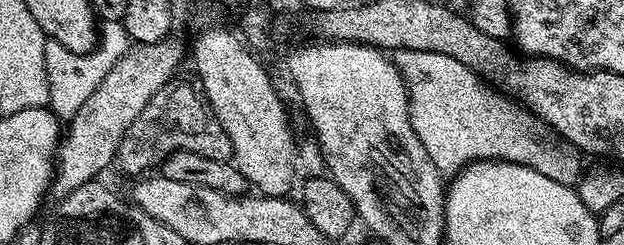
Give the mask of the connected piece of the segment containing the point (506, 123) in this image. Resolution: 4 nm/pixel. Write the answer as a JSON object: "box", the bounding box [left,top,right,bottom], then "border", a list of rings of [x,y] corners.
{"box":[396,49,581,186],"border":[[[404,49],[404,57],[400,57],[396,66],[408,92],[408,114],[414,135],[422,139],[426,155],[434,159],[434,167],[438,167],[442,175],[455,175],[473,161],[513,161],[529,165],[563,185],[575,186],[579,182],[581,154],[568,147],[561,153],[547,149],[532,134],[533,122],[527,116],[515,117],[491,88],[487,93],[464,93],[464,89],[468,89],[468,85],[464,85],[468,73],[464,73],[464,65],[458,63],[458,59],[430,51]]]}

